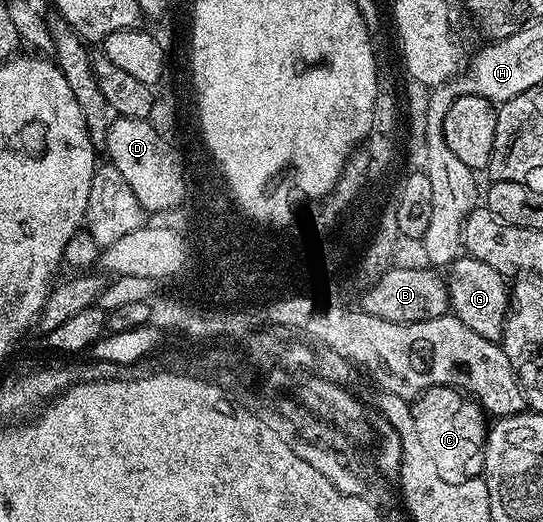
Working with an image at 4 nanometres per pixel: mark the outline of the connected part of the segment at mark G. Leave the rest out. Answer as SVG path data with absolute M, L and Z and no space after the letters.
M463 254L452 261L446 273L447 293L451 299L450 311L469 330L481 334L481 338L499 342L503 338L503 324L507 321L507 313L511 307L511 288L508 277L503 276L493 266L485 266L477 258Z

